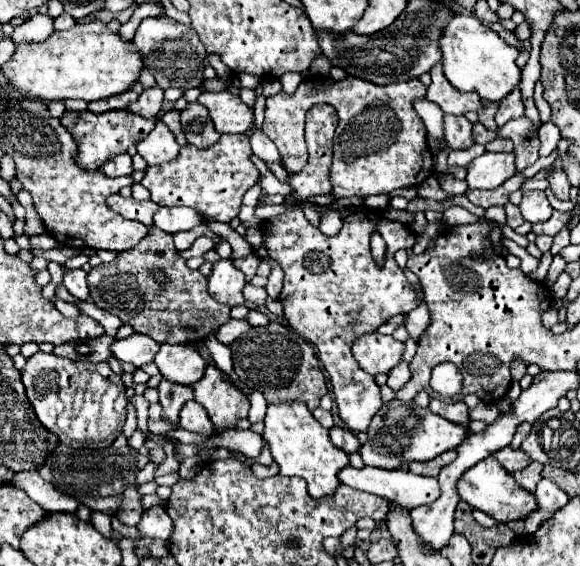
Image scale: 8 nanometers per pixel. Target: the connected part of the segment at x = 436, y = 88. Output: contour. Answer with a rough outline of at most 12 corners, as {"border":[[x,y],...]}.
{"border":[[441,63],[431,69],[427,99],[447,115],[483,107],[477,93],[459,93],[443,77]]}

